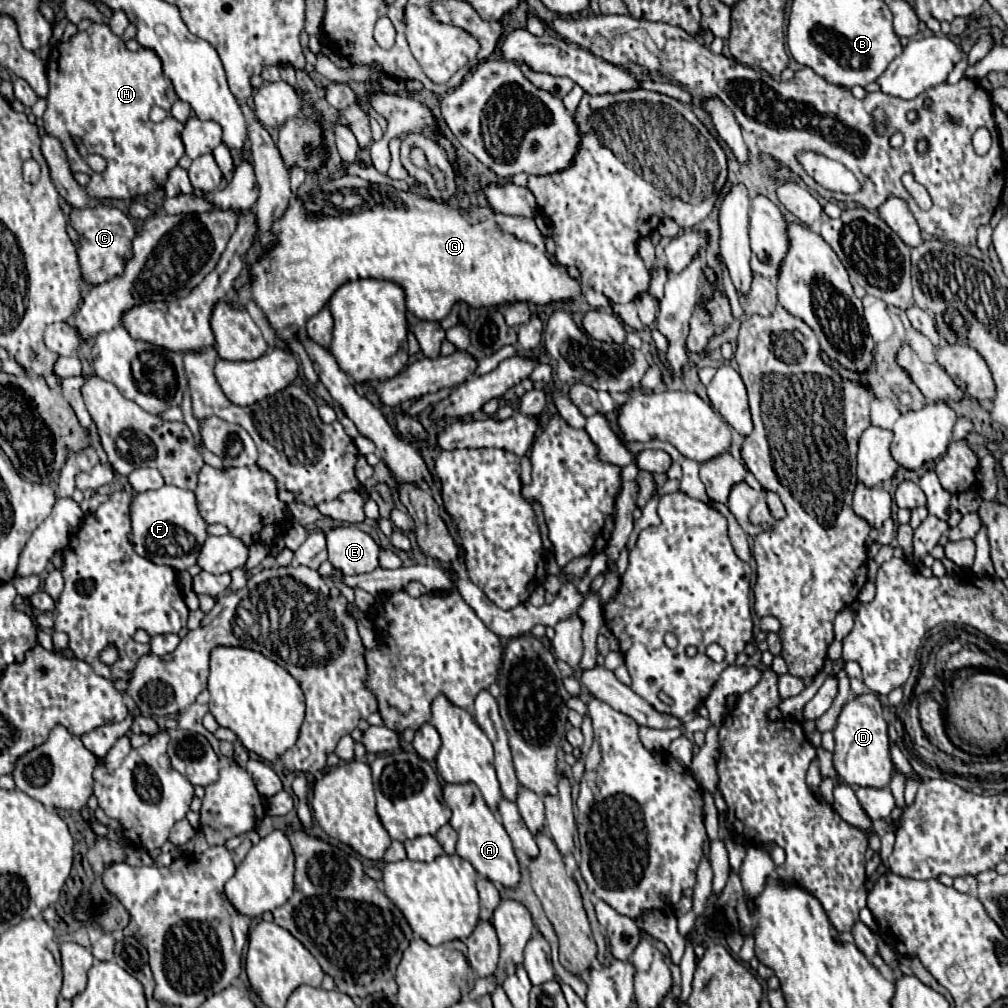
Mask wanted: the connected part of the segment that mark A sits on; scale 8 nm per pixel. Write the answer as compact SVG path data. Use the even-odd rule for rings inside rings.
M445 784L443 786L443 798L447 798L447 806L451 808L451 826L457 830L457 854L465 860L469 860L479 876L501 882L505 888L517 888L521 880L521 870L517 864L517 856L513 850L513 844L499 822L499 818L487 808L483 802L483 796L479 794L479 788L475 784Z

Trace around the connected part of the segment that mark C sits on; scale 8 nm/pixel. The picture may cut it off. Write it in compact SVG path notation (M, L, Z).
M99 206L87 210L73 210L71 224L79 232L79 240L81 240L81 250L77 252L79 262L89 262L87 266L91 266L87 270L83 268L81 272L81 276L89 284L105 282L107 278L113 278L115 274L119 274L119 270L123 270L127 258L131 256L131 238L135 236L135 224L129 216L125 216L117 208Z

